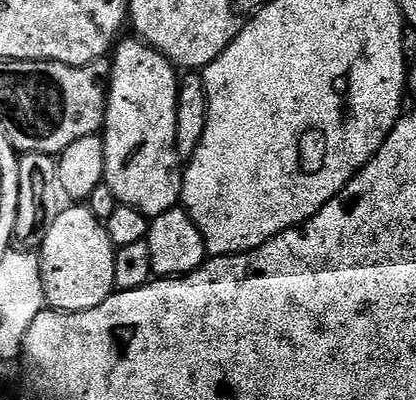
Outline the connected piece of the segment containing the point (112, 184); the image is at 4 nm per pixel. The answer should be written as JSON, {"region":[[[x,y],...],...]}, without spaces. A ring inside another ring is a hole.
{"region":[[[120,39],[109,60],[111,75],[101,133],[105,146],[103,178],[120,204],[133,206],[154,218],[176,207],[183,195],[184,165],[175,145],[181,76],[176,65],[150,44],[130,39]]]}

